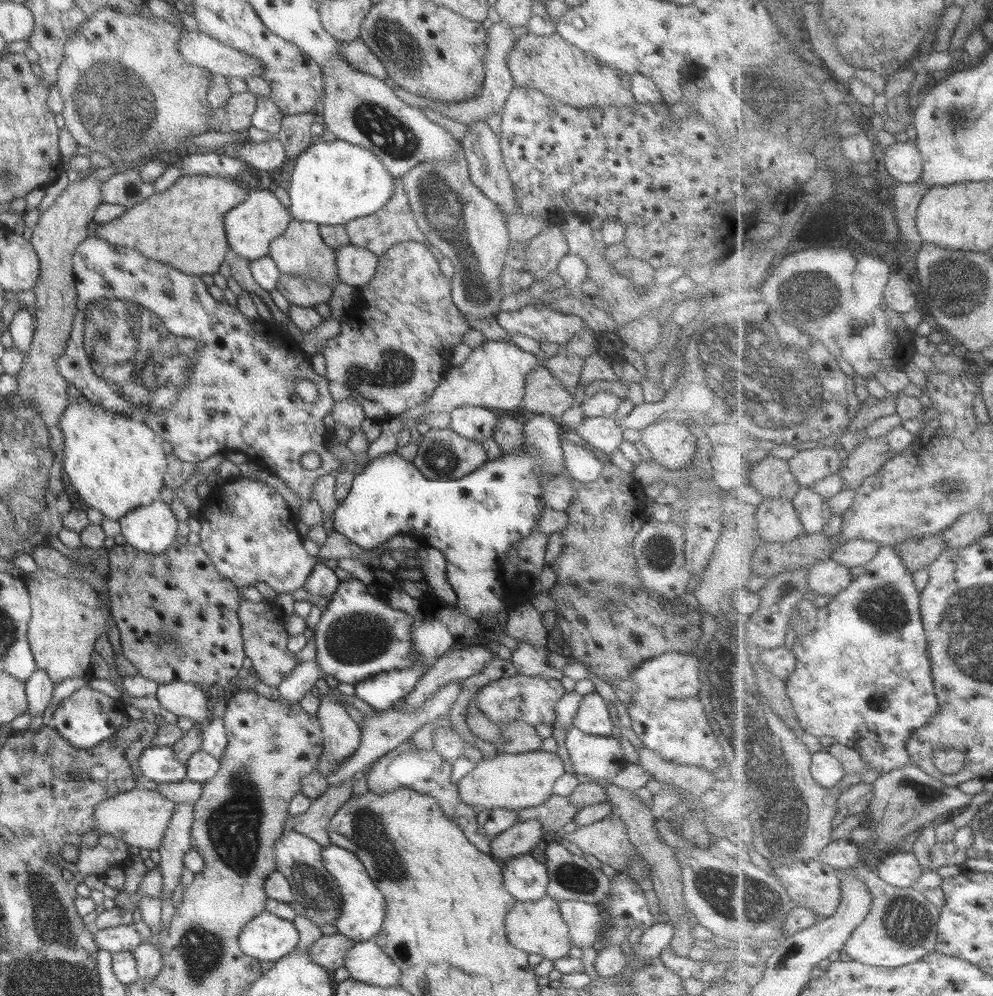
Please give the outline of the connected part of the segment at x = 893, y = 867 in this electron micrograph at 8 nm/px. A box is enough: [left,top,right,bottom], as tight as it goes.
[878,850,924,888]

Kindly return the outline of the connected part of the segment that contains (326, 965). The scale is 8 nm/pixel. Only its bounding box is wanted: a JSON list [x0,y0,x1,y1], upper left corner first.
[307,933,357,973]

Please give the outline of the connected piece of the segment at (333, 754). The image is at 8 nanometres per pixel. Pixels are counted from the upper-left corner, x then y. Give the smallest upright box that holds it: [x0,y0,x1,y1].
[316,698,361,778]

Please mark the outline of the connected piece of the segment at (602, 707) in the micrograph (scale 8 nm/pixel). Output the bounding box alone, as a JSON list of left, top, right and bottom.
[571,691,614,737]

